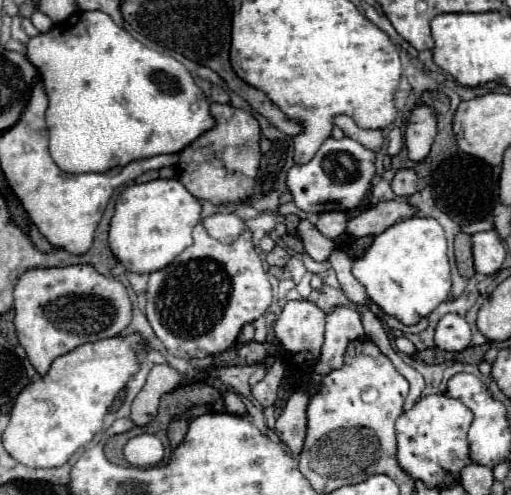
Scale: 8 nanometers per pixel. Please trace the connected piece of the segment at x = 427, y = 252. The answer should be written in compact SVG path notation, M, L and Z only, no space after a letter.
M421 216L399 220L397 224L389 226L379 236L375 236L365 256L353 266L353 276L367 288L367 296L373 302L377 302L385 314L395 316L403 324L417 324L421 318L433 312L443 300L447 300L451 292L451 266L447 258L447 238L441 224L435 218L421 218Z

